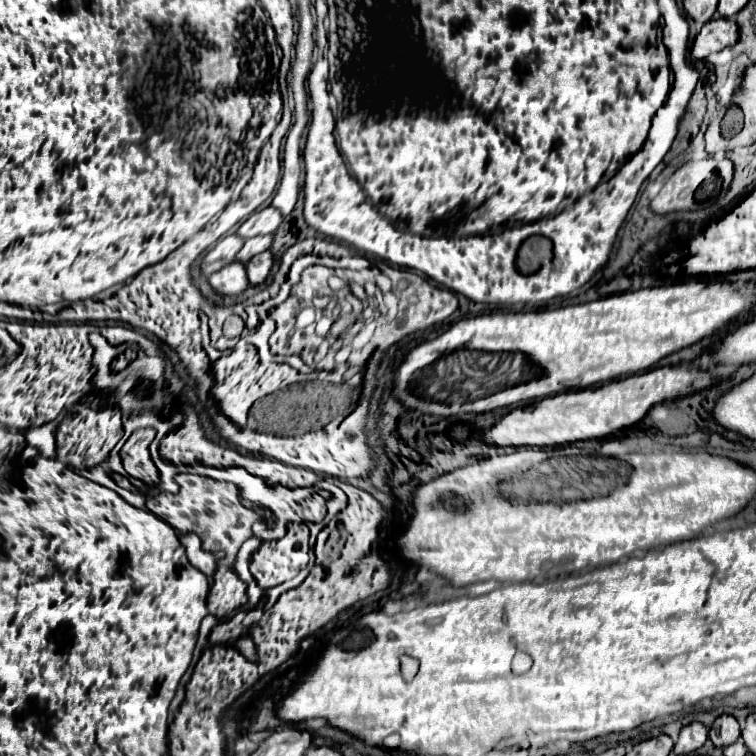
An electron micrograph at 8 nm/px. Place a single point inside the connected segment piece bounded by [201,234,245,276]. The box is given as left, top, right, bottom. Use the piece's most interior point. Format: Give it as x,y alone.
225,250

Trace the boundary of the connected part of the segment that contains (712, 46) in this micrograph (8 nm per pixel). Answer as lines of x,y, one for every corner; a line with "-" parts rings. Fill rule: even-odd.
711,18
703,24
701,32
697,34
691,56
695,60
705,60
709,54
723,50
725,46
733,46
739,40
739,26
725,18

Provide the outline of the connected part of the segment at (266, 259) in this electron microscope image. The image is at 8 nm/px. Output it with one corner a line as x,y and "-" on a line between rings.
271,250
257,254
255,258
251,258
251,260
247,262
249,282
251,282
251,284
261,284
261,282
265,282
265,278
269,276
269,272
271,272
273,266
275,266
275,256
273,256

